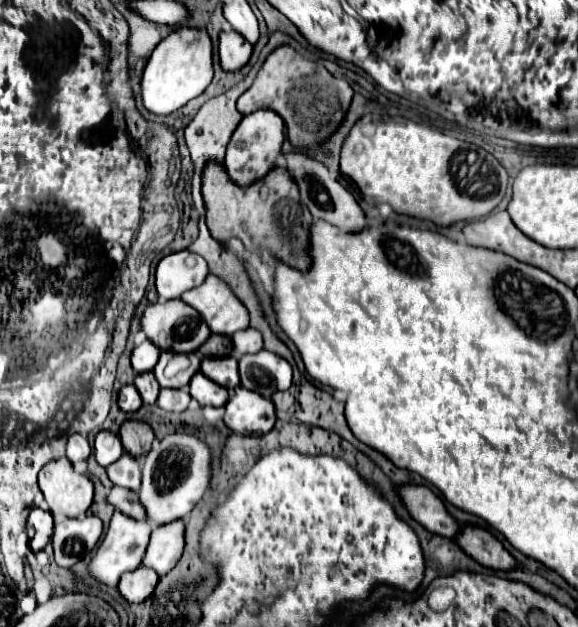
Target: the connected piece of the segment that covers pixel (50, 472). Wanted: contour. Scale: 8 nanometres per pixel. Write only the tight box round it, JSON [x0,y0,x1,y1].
[39,458,93,516]

